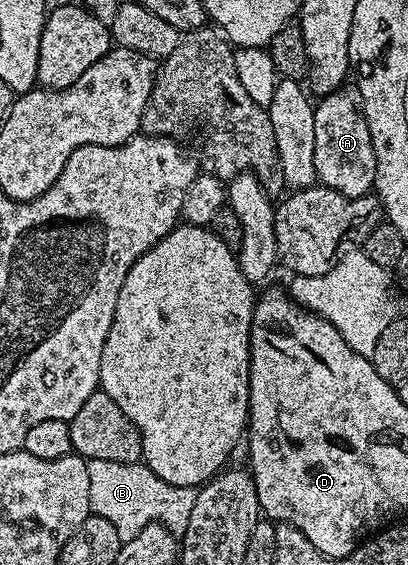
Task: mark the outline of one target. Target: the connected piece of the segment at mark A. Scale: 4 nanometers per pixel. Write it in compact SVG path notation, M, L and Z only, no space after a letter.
M341 86L330 94L319 97L314 112L314 170L317 181L323 187L343 196L366 196L376 183L376 159L374 142L370 138L370 126L366 122L362 94L354 86Z

